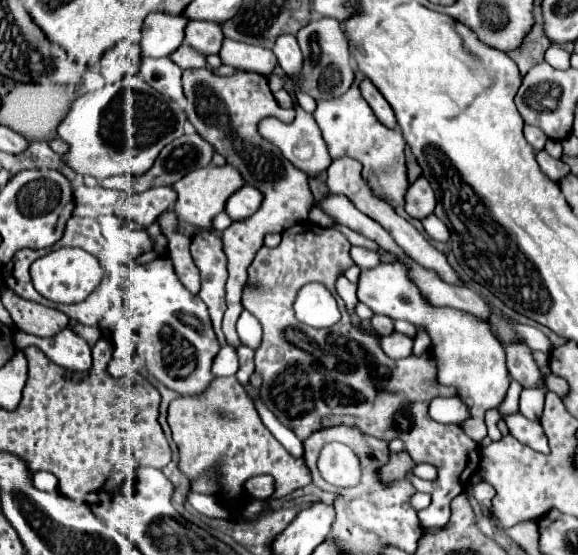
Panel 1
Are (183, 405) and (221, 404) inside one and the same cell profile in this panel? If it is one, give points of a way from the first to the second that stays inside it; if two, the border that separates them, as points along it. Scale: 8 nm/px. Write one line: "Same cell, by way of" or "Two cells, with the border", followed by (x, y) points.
Same cell, by way of (202, 405)

